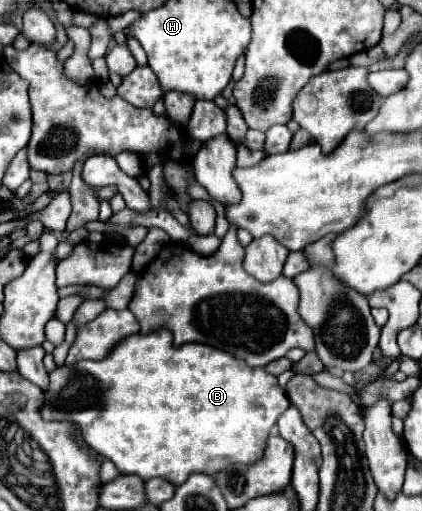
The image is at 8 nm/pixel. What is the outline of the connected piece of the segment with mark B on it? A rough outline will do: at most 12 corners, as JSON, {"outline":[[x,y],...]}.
{"outline":[[159,328],[59,366],[45,420],[121,474],[253,464],[265,368]]}

